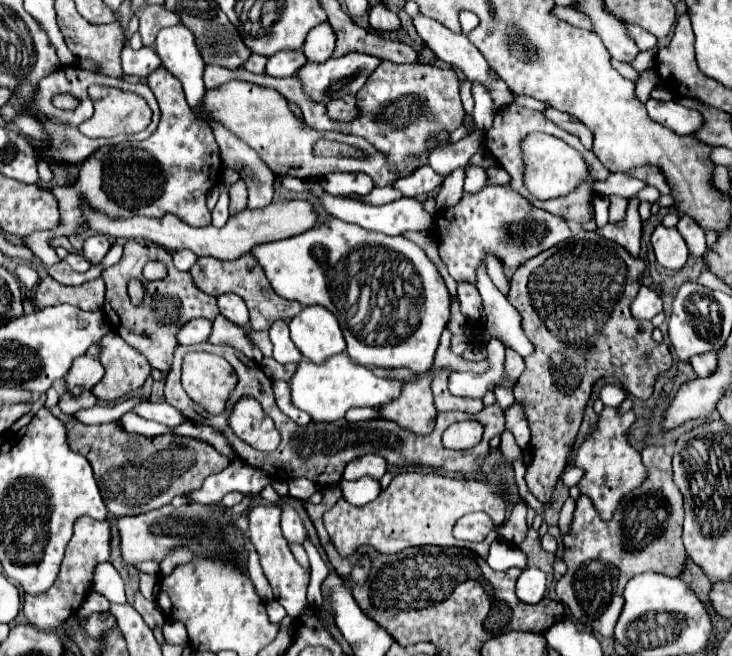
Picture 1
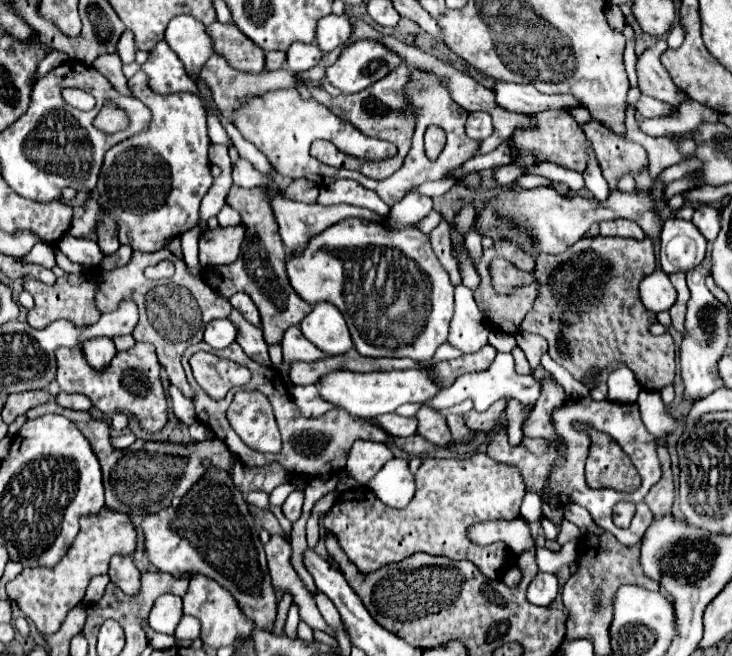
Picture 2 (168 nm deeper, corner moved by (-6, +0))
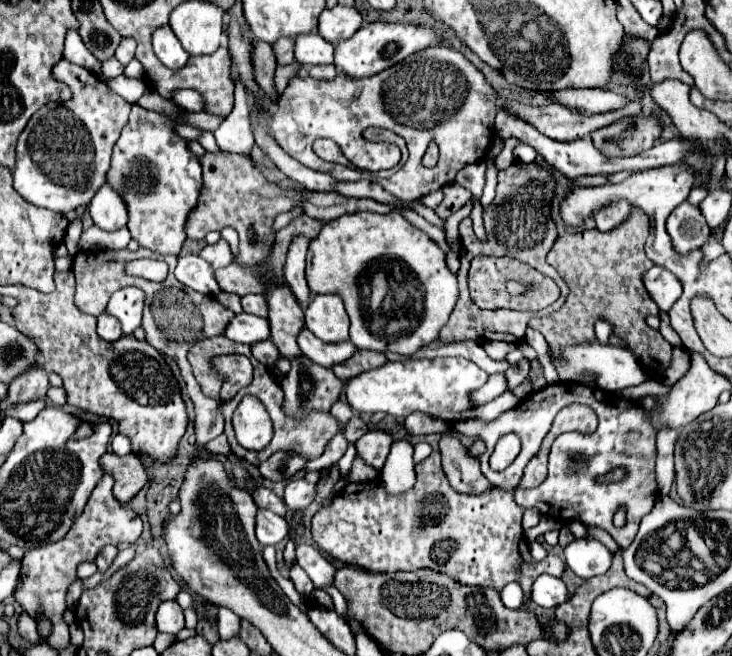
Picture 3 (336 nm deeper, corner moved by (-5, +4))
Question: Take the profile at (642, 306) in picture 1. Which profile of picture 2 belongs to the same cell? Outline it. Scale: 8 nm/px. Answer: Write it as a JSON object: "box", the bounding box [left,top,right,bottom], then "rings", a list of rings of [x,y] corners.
{"box":[640,270,676,312],"rings":[[[656,270],[640,282],[640,298],[648,310],[662,312],[670,310],[670,306],[676,302],[676,290],[668,280],[668,274]]]}

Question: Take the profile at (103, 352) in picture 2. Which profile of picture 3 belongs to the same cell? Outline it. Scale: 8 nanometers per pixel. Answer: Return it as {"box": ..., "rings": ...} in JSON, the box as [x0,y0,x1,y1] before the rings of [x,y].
{"box":[97,312,123,342],"rings":[[[103,312],[101,316],[97,316],[97,334],[105,342],[117,342],[123,332],[119,332],[119,322],[113,316],[105,316]]]}

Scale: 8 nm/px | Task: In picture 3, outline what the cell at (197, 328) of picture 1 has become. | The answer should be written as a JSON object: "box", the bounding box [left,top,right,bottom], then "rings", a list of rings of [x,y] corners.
{"box":[223,312,269,344],"rings":[[[241,312],[231,318],[231,322],[223,330],[223,336],[233,342],[253,344],[253,342],[269,338],[269,324],[267,324],[267,318]]]}

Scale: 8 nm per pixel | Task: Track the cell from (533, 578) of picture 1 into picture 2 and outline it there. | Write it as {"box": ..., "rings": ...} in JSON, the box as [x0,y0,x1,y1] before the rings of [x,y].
{"box":[528,572,558,606],"rings":[[[538,572],[528,586],[528,600],[536,606],[550,606],[558,594],[558,580],[554,574]]]}

